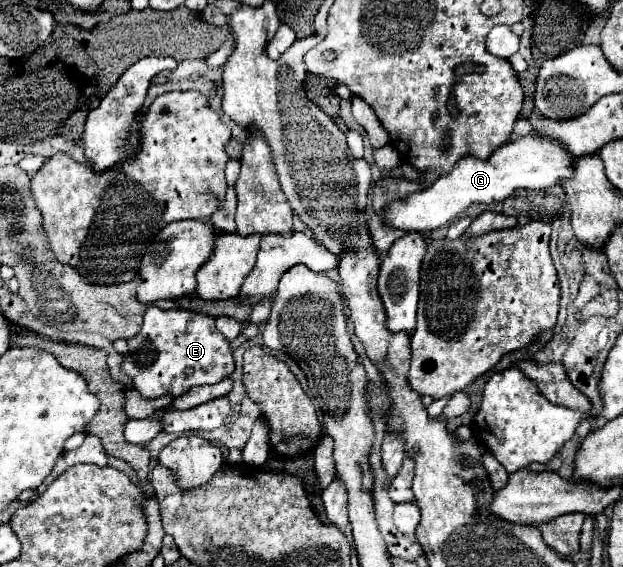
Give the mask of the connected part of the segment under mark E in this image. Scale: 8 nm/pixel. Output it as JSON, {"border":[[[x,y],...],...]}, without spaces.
{"border":[[[158,306],[146,308],[142,330],[128,340],[122,370],[132,376],[134,388],[146,396],[156,398],[162,394],[180,396],[198,384],[216,384],[234,370],[230,342],[216,330],[214,318],[190,310],[162,310]]]}

